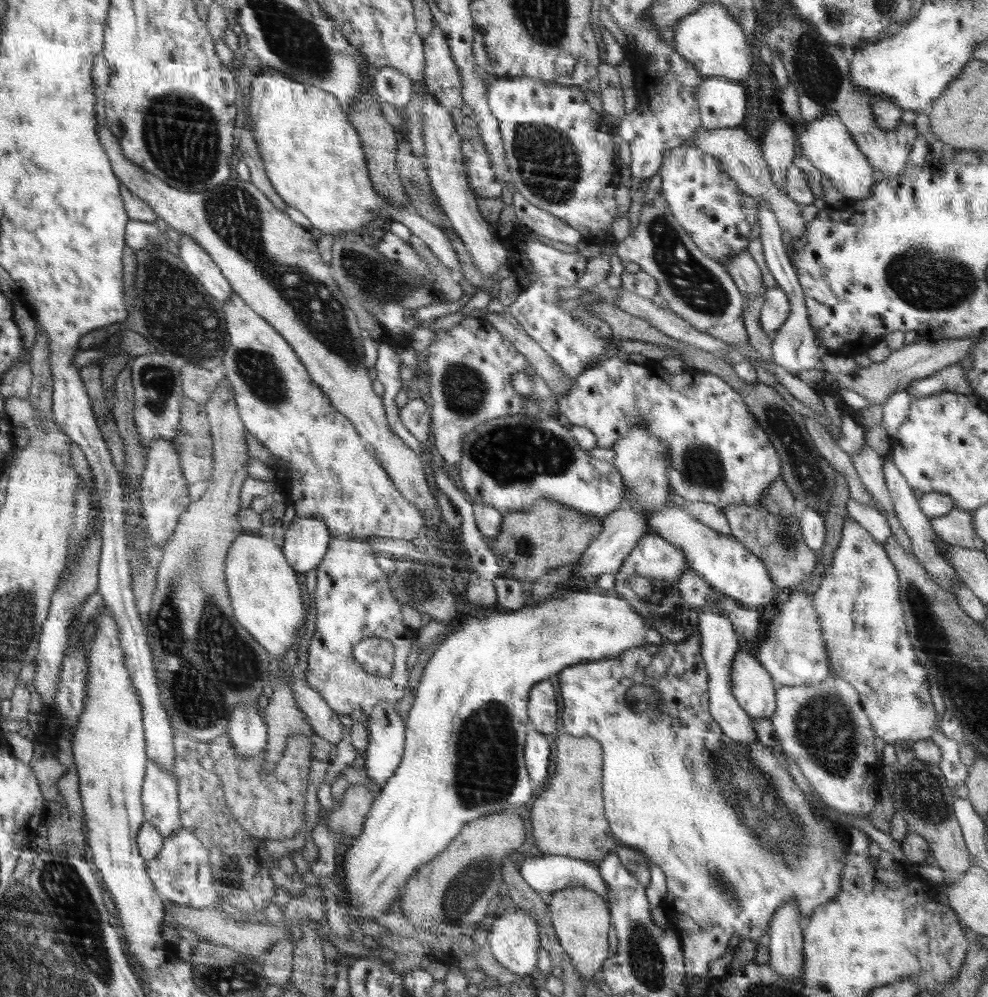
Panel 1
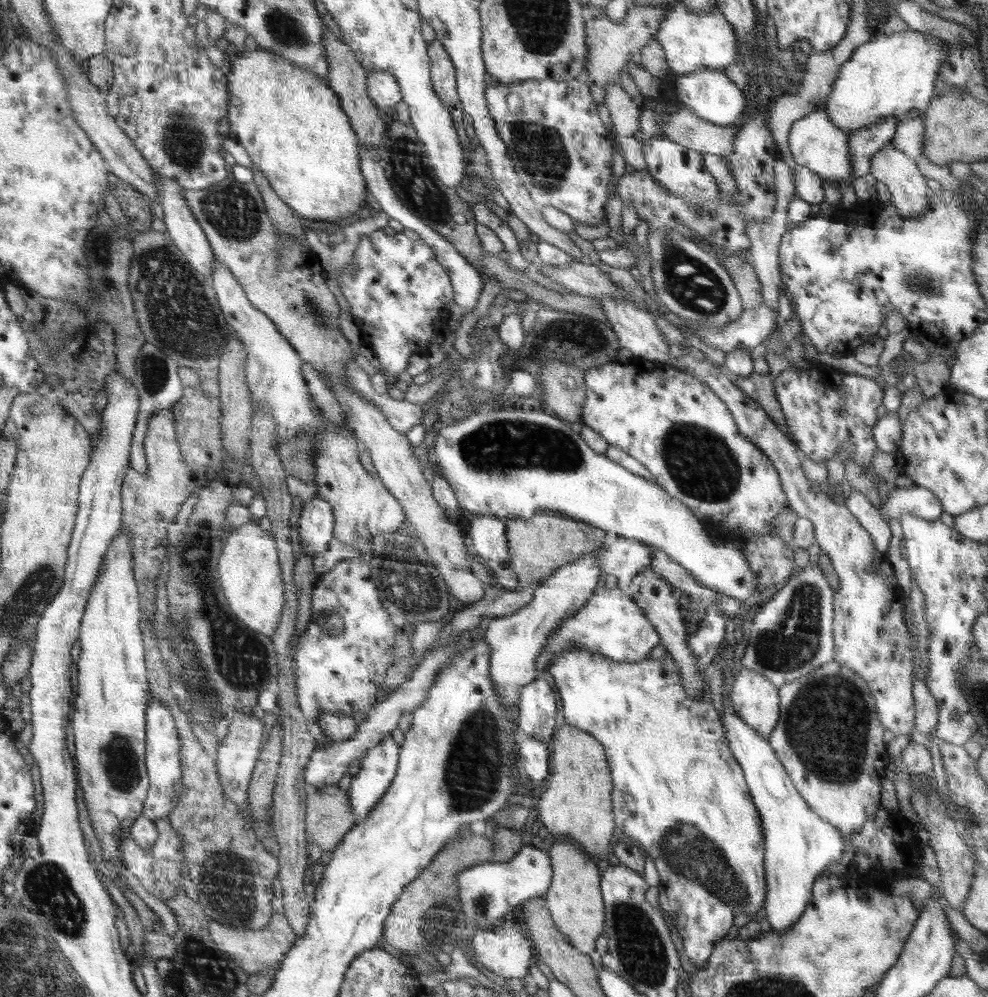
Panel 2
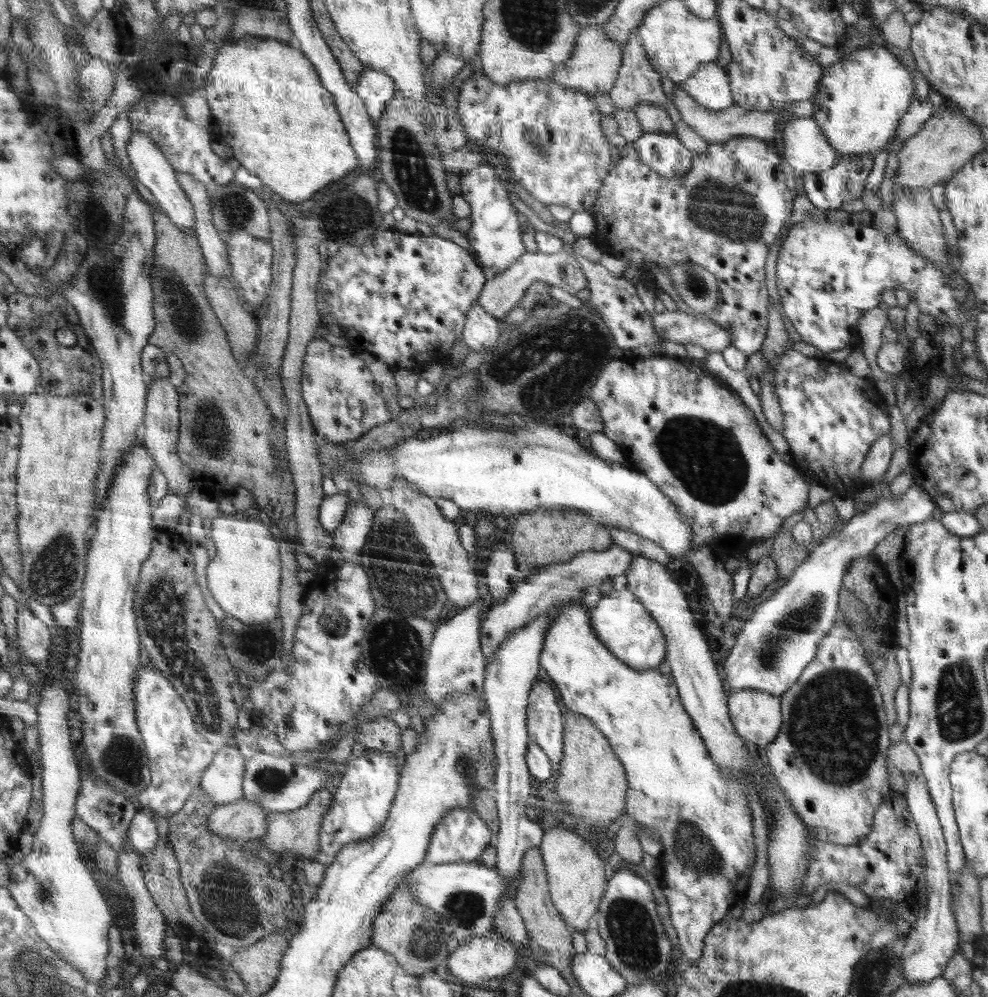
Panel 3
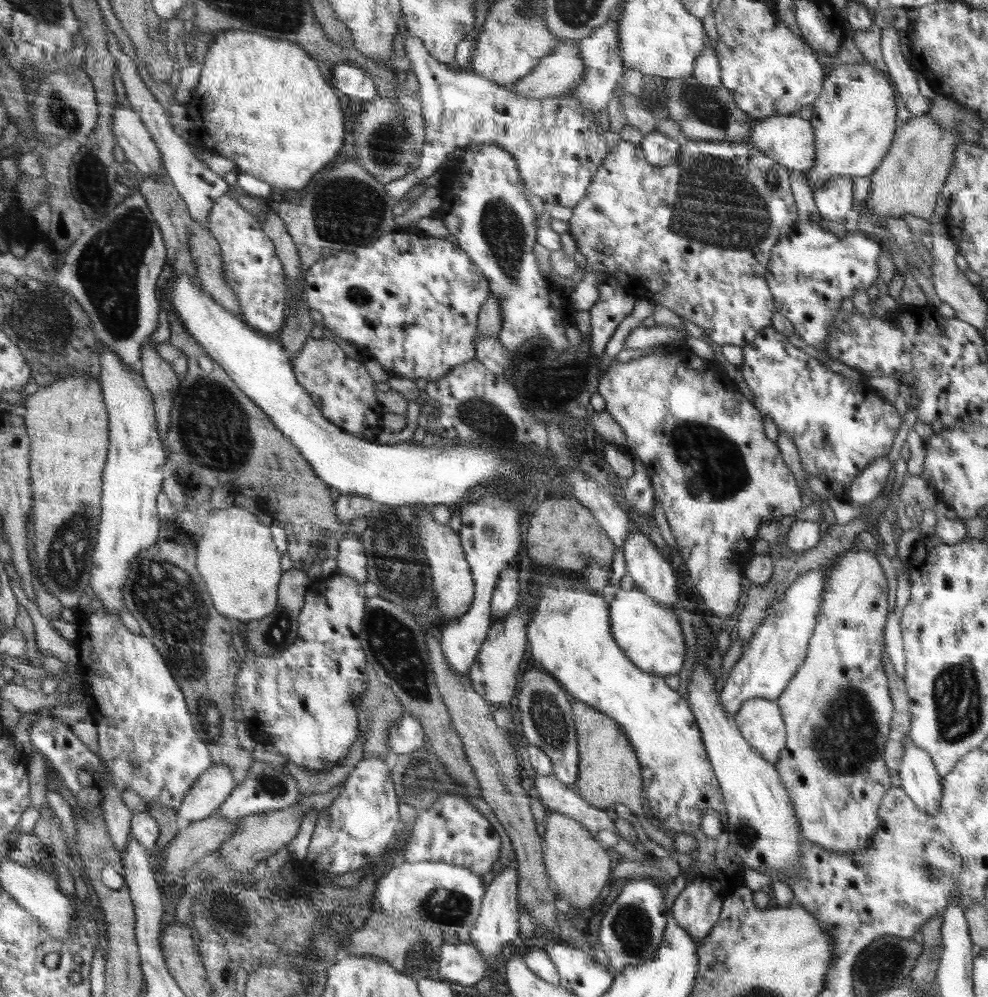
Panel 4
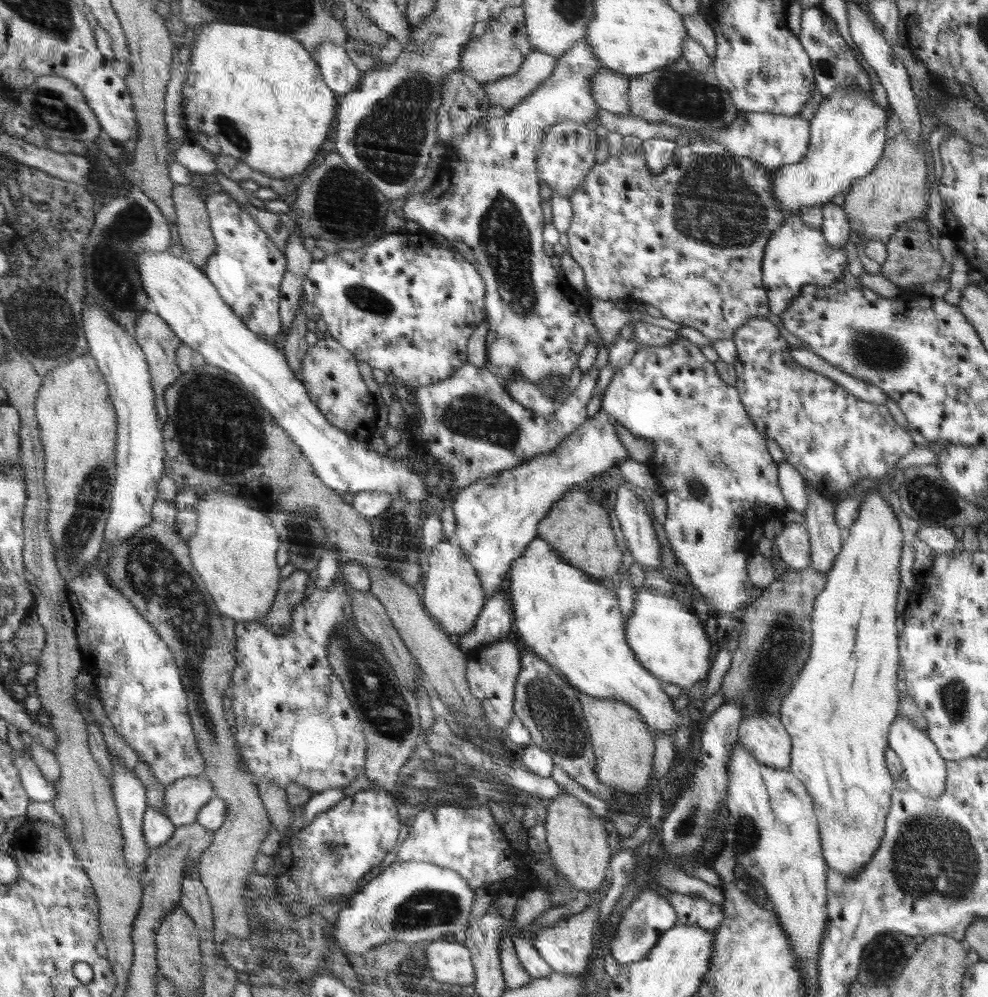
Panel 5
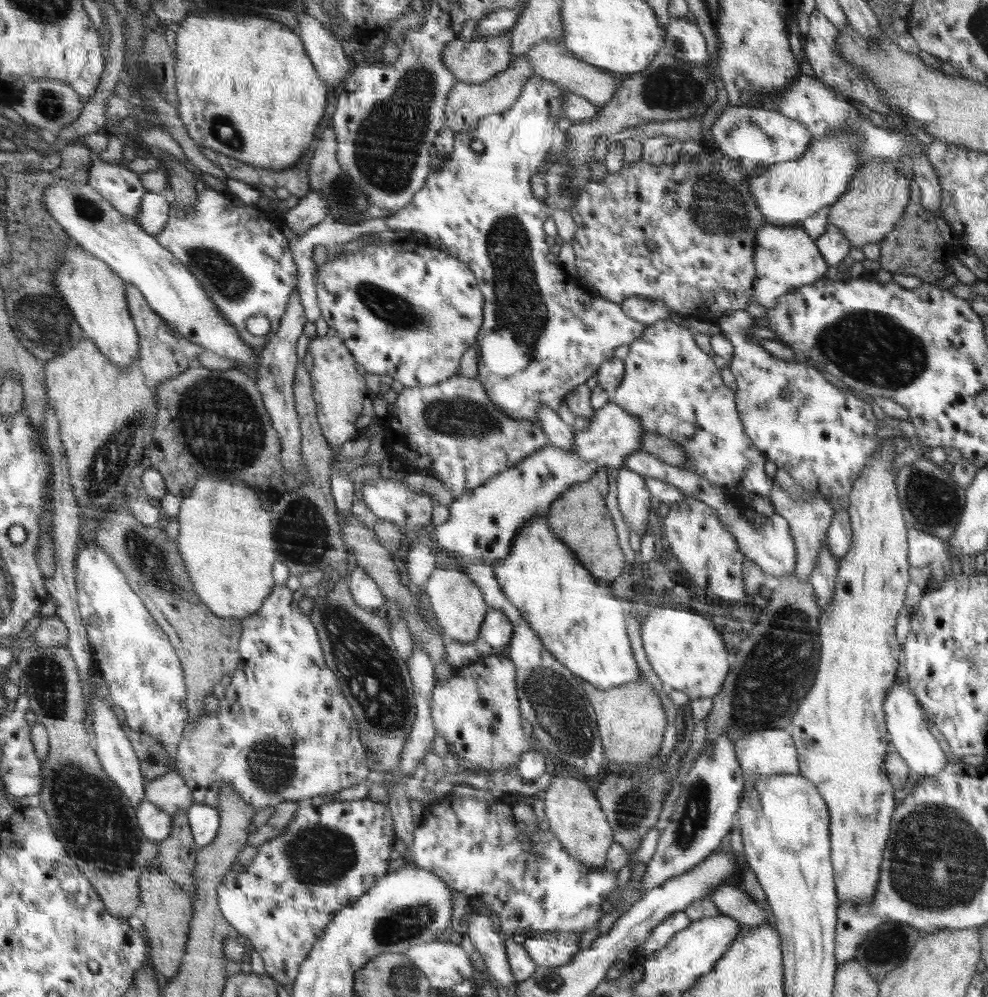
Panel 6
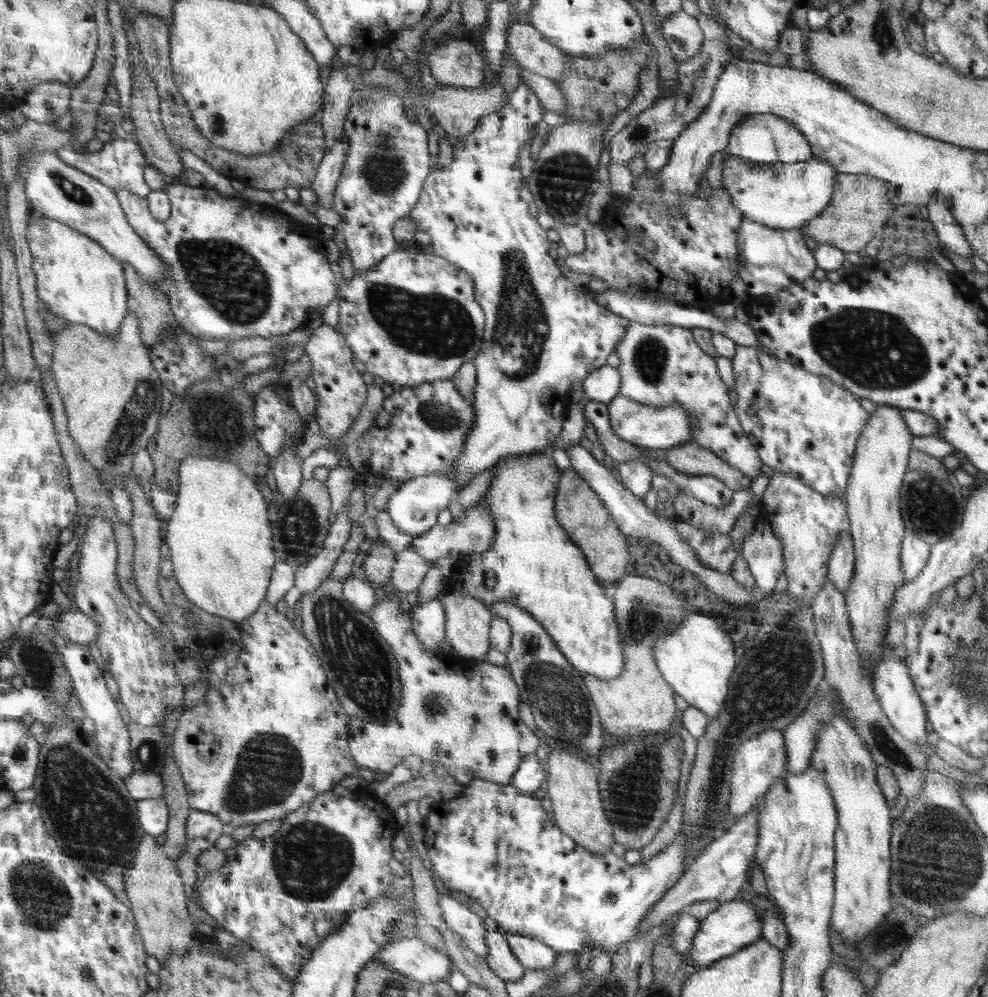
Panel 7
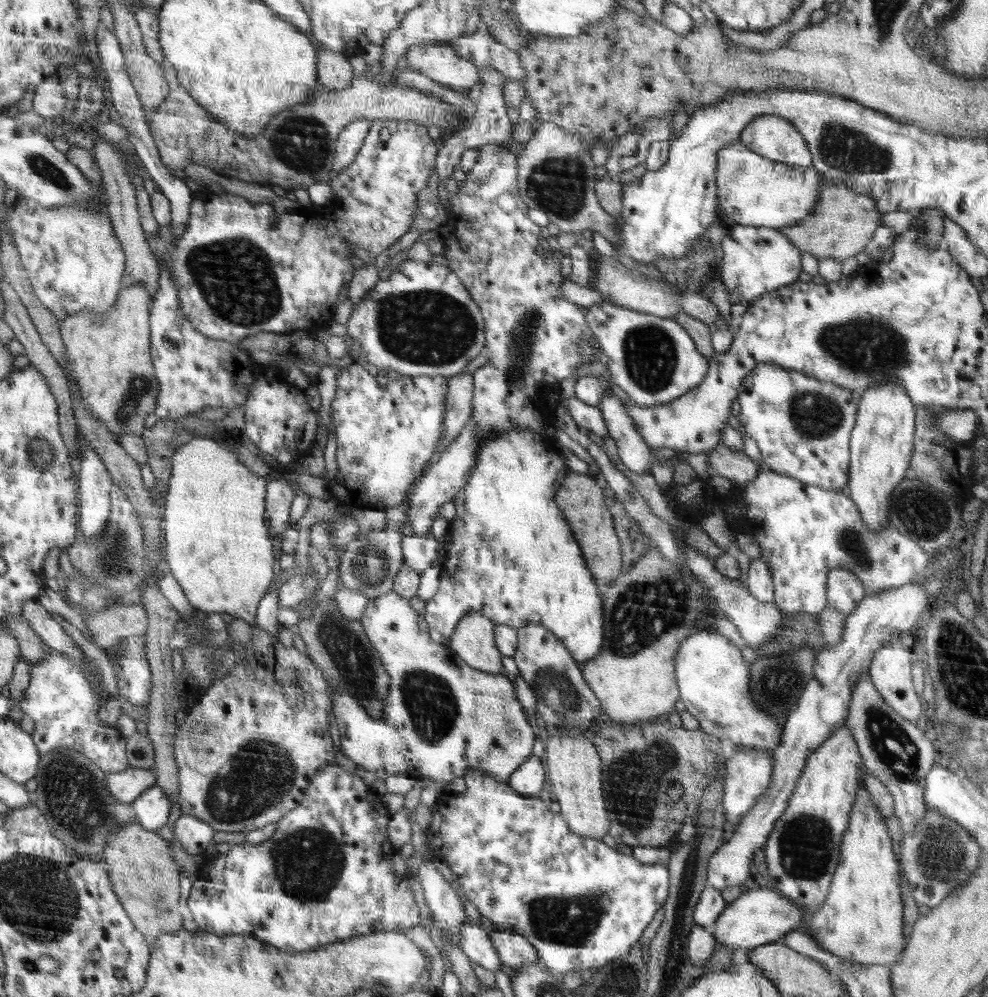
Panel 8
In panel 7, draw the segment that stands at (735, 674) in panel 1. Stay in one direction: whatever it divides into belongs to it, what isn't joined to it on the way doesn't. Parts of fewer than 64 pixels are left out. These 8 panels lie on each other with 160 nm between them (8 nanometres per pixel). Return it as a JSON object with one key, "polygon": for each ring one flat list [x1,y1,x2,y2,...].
{"polygon":[[770,729,754,738,745,740,737,750,734,758,732,782,729,794,730,822,746,816,753,810,753,806,760,802,770,785,781,780,788,769,788,749,783,731]]}

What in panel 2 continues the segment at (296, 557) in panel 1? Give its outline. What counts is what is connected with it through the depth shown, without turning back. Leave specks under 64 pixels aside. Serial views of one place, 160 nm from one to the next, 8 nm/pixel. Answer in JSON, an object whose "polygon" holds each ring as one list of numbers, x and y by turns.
{"polygon":[[316,497,304,502,298,519,298,536,303,552,313,557,324,552,334,539,334,526,336,516,326,499]]}

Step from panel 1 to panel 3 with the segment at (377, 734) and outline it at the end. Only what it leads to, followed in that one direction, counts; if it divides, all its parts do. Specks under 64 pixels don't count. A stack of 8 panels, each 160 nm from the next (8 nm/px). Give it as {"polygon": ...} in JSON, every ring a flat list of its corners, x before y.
{"polygon":[[366,748,362,756,352,757,345,772,322,824,319,834,321,850,312,858,327,868,336,860,340,850,350,842,372,838,382,830,397,796,396,790,399,789,394,752]]}

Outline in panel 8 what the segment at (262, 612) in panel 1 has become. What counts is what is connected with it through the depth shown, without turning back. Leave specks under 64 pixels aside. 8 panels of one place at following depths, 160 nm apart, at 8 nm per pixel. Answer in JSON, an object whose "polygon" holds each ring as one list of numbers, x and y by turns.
{"polygon":[[192,438,173,456,172,478,163,501,162,528,167,570,179,582,190,604,206,613,228,613,254,624,256,608,268,584,274,578,274,552,264,526,266,481,238,462,237,454,226,450,222,442]]}

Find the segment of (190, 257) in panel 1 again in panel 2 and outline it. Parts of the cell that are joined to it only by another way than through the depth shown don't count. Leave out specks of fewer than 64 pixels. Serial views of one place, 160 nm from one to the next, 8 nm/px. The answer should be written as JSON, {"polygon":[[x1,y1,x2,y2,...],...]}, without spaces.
{"polygon":[[158,175,157,185,158,191,161,192,159,202,164,211,163,221,166,224,167,233,176,243,178,250,189,259,193,270,203,274,210,281,214,270,213,247,210,246,209,238,206,238,206,233,202,230,201,223,191,213,187,200,182,197,182,187,176,181,164,178,162,175]]}

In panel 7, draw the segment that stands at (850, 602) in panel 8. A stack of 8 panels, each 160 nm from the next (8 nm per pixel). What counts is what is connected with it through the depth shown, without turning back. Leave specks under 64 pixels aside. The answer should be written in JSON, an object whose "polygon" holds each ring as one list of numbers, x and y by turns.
{"polygon":[[842,531,834,545,834,550,829,558,827,566,827,580,836,590,843,593,854,576,855,554,853,551,853,540,851,534]]}

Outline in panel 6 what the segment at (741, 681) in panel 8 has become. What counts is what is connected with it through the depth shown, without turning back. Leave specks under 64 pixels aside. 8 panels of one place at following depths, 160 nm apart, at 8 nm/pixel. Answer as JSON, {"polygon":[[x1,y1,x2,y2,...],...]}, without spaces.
{"polygon":[[656,606,642,623,641,633,648,662,665,687,682,690,691,700,714,697,721,692,730,664,724,642,710,620,690,610]]}

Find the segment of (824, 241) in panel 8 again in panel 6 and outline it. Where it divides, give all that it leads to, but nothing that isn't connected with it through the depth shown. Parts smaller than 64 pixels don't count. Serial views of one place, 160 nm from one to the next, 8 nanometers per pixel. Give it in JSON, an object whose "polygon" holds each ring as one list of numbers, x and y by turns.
{"polygon":[[871,162,860,166,849,183,846,193,831,205,827,225,837,226,844,238,856,248,862,248,868,243,879,243,886,234,894,230,894,225,904,214,906,205,911,202,912,180,889,162]]}

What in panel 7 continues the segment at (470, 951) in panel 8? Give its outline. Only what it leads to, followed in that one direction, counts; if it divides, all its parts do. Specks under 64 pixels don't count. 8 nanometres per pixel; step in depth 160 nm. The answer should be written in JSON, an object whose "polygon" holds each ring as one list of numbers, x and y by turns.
{"polygon":[[500,930,486,934,486,947,488,947,488,954,485,956,486,964,500,978,505,981,515,981,525,973,526,968,514,956,506,941,506,935]]}

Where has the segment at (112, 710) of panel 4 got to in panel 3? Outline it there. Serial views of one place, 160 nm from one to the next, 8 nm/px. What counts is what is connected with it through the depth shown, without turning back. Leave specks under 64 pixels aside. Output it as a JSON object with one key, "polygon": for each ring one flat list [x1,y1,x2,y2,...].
{"polygon":[[142,666,134,693,137,726,145,741,146,754,150,754,149,766,154,766,154,786,142,798,136,798,136,802,169,818,182,810,193,790,199,787,216,749,197,731,193,713,169,679,153,666]]}

